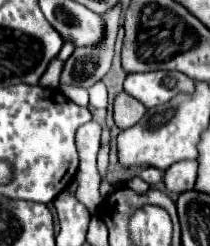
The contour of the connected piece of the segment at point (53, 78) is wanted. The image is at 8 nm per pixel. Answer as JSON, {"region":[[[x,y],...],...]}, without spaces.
{"region":[[[52,59],[52,63],[48,65],[48,69],[44,71],[42,79],[40,79],[40,85],[42,87],[52,87],[56,89],[58,83],[60,83],[60,73],[62,73],[62,67],[64,67],[64,61],[62,59]]]}

